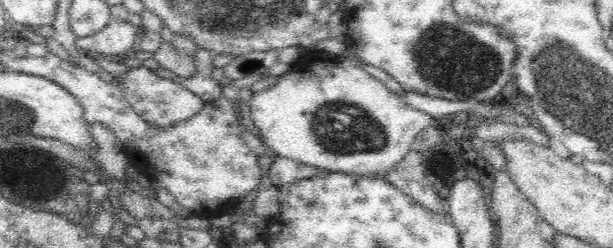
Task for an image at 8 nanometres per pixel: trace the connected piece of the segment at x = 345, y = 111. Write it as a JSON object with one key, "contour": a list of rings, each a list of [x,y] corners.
{"contour":[[[304,51],[307,62],[277,77],[273,87],[253,94],[248,104],[253,124],[257,126],[263,146],[268,153],[291,158],[313,168],[356,175],[363,178],[383,178],[403,157],[415,147],[415,140],[423,130],[435,125],[432,116],[407,106],[398,94],[369,75],[359,65],[343,55]]]}

